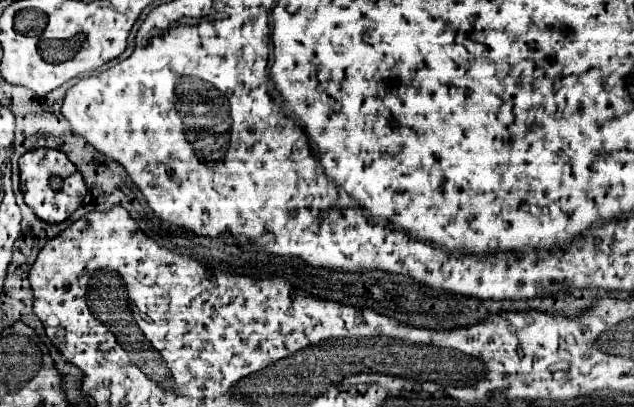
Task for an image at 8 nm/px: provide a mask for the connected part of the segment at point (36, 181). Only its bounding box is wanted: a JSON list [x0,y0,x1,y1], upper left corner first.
[19,149,87,223]

